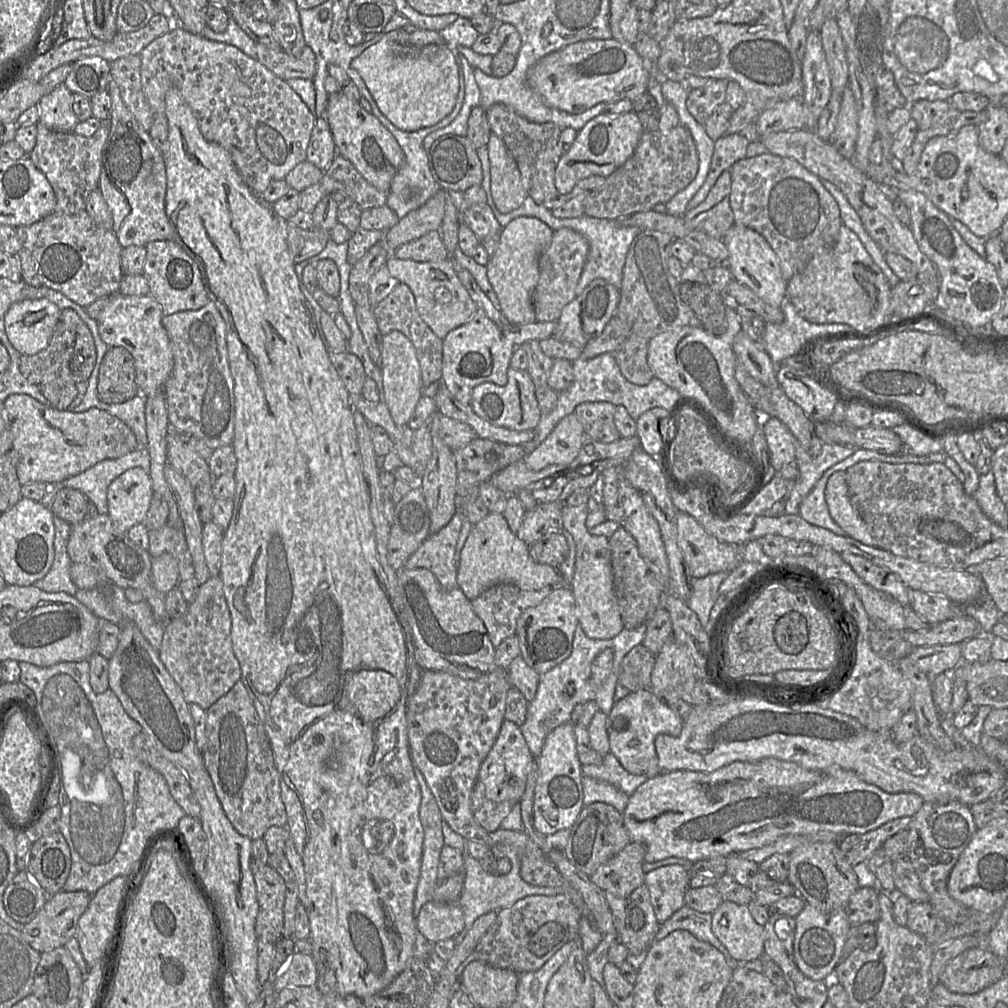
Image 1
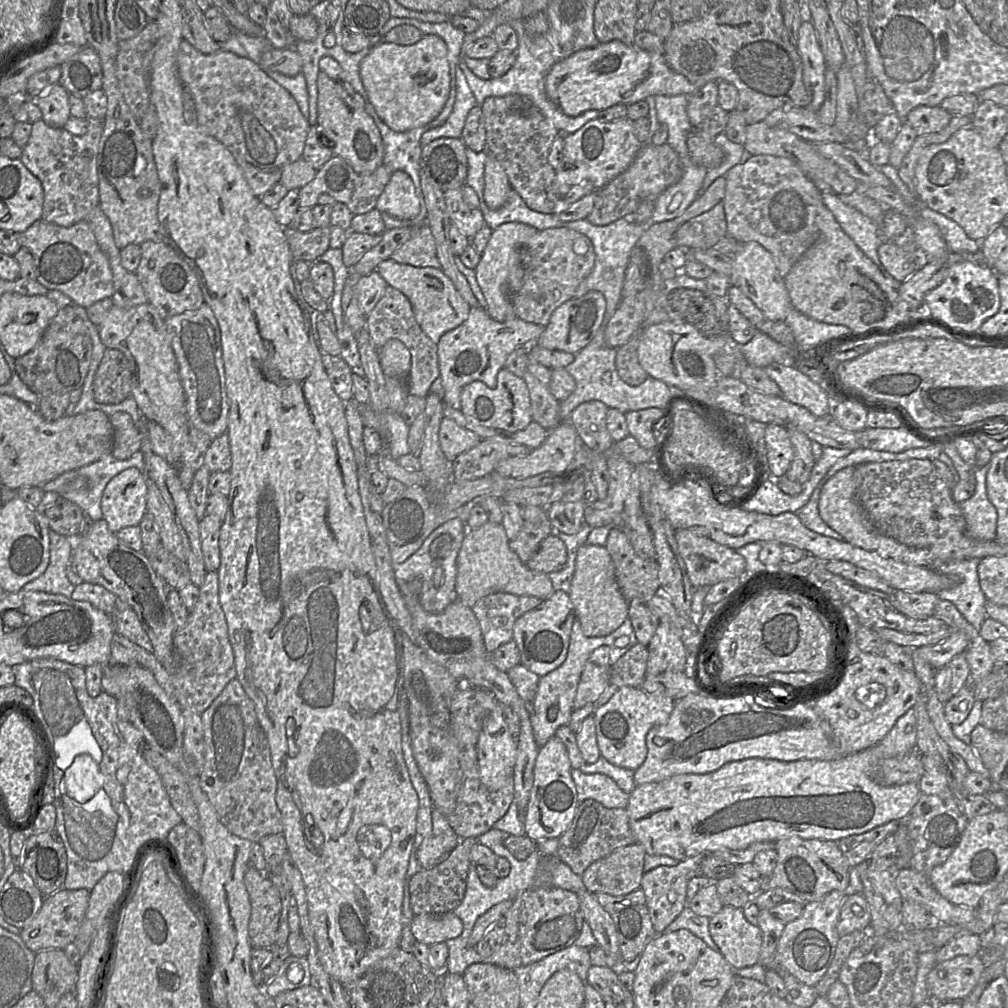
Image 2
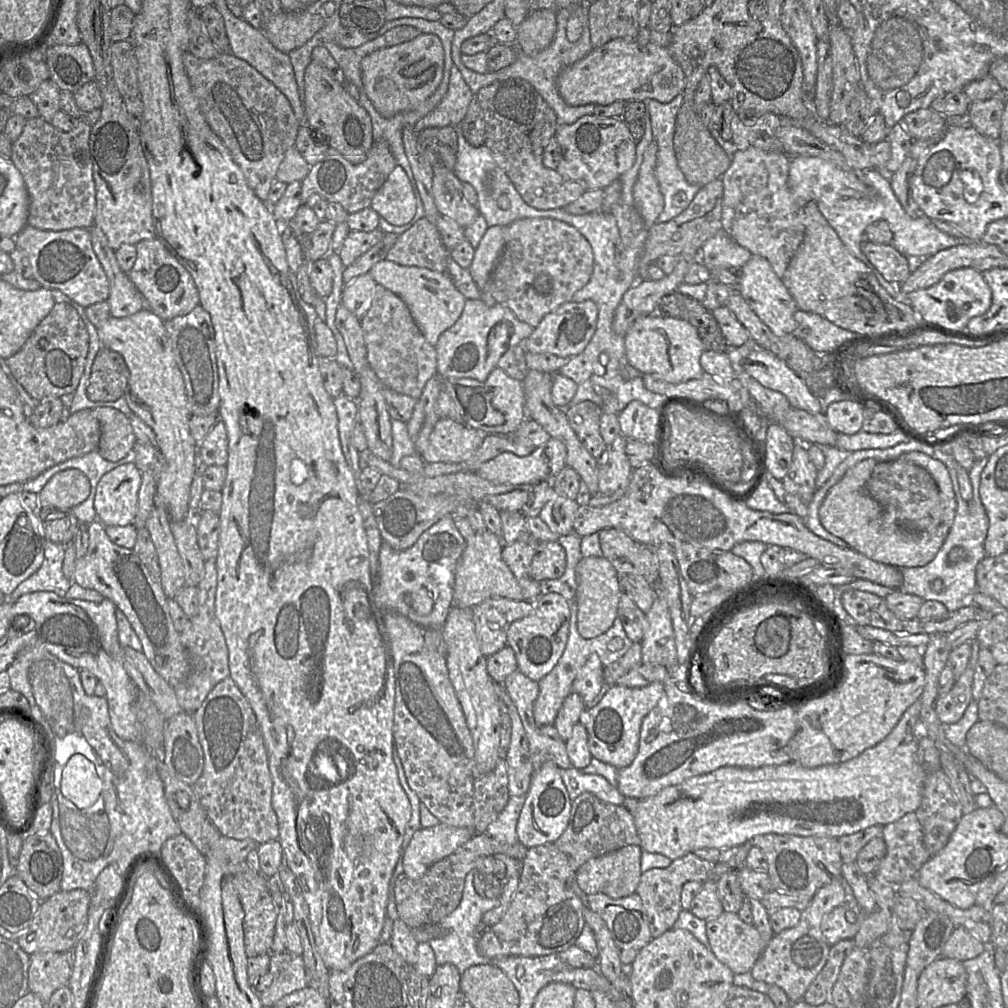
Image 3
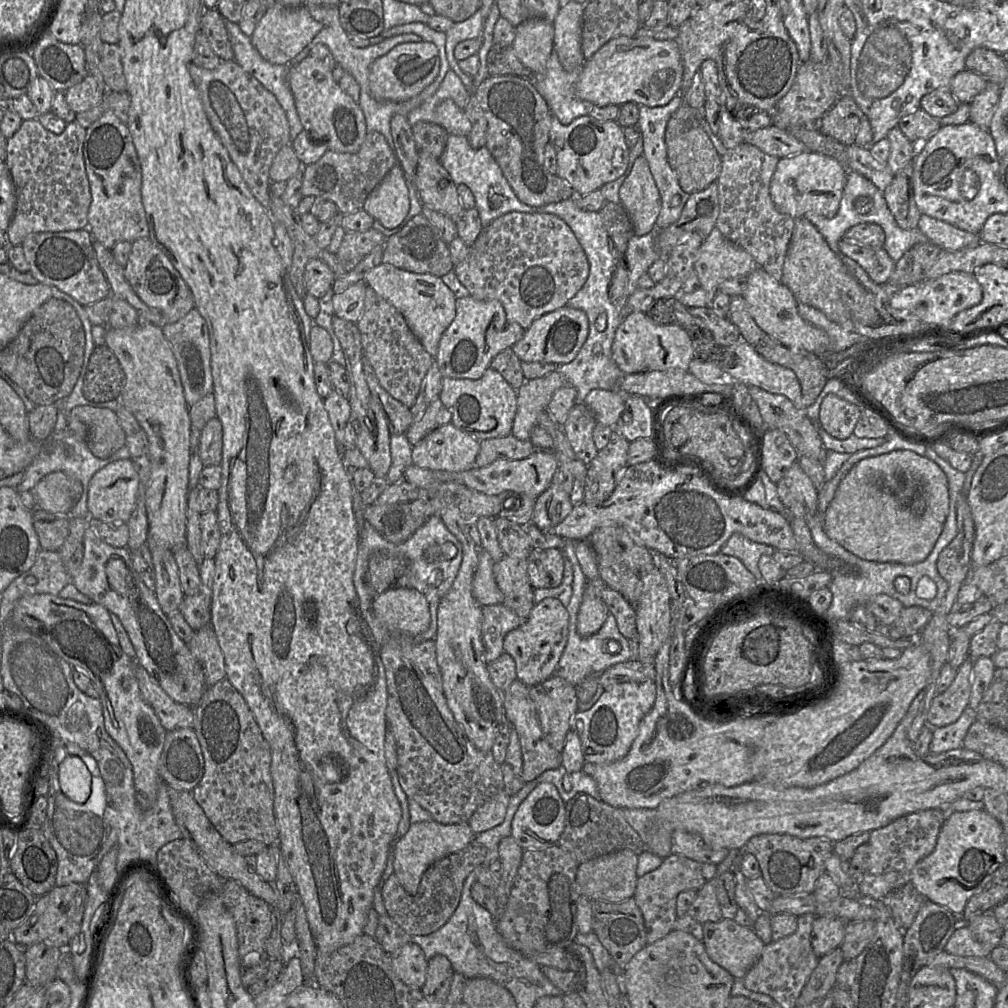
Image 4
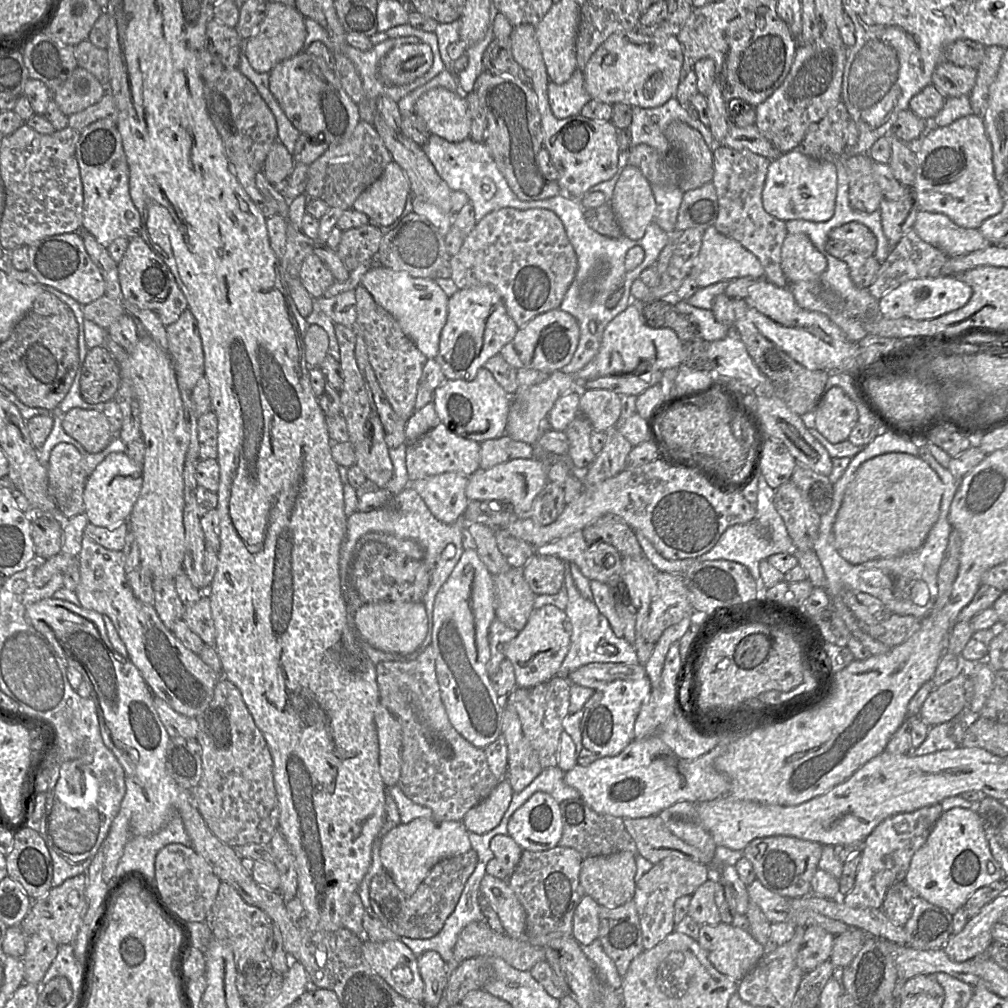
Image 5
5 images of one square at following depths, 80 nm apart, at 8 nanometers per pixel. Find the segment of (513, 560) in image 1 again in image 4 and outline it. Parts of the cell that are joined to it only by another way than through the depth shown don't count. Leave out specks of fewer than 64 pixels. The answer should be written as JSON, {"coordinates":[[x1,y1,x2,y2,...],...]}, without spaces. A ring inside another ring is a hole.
{"coordinates":[[478,548,478,567,472,582,472,593,481,606,503,602,503,594,493,576,494,564,491,556,485,550]]}

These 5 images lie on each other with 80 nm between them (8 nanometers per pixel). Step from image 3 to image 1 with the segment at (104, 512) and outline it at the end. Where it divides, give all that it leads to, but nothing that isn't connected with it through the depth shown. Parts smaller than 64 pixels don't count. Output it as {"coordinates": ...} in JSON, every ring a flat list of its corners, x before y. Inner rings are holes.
{"coordinates":[[140,467,128,469,112,481,107,490,108,515,113,527,125,533,134,525,143,523,153,498,150,476]]}

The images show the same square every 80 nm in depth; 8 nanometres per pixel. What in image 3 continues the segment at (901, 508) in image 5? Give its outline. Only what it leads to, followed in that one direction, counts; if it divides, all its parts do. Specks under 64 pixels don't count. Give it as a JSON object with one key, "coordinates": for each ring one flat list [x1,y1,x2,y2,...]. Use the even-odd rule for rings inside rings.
{"coordinates":[[917,451,902,454,899,458,923,467,936,482,942,503,942,521,935,529,913,531,902,527,867,493,865,484,878,463,873,458,864,459,849,468,829,489,819,508,820,522,828,532,873,561,897,568,922,567,931,562,941,548,953,524,957,502,949,471,941,461]]}

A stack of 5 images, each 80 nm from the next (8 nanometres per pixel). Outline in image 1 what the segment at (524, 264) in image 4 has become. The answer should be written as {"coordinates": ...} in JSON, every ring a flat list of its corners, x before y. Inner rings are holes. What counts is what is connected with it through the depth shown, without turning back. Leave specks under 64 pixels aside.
{"coordinates":[[570,228,554,231,551,242,539,257,539,279,532,296,536,321,557,321,562,309,576,297,576,287,587,260,589,248,586,237]]}

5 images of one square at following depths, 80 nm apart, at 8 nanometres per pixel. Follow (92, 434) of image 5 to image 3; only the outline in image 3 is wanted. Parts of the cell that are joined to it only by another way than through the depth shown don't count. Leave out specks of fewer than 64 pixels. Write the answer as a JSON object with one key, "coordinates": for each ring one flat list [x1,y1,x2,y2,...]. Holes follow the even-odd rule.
{"coordinates":[[110,407,92,408,91,413,99,421,101,429,96,451,112,462,125,458,137,441,129,418]]}

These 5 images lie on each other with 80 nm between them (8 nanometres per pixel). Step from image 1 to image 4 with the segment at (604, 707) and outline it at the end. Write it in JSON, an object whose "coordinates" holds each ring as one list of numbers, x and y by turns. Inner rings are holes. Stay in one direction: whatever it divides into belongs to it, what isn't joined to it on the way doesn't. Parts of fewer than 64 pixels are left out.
{"coordinates":[[567,540,566,544,561,550,563,553,563,557,566,557,572,563,573,584,572,584,572,596,569,605,566,607,569,613,568,641,566,643,564,651,555,668,553,675,565,679,573,686,577,686,588,676,598,676,601,672,610,668,613,665,631,660,632,654,630,650,629,640,621,634,621,632,618,629,616,619,611,613,608,614,606,621,604,622,600,630,595,634,589,637,582,637,577,632,578,611,582,602,587,579,584,576,581,567,579,565,579,562,577,560,574,551,574,541,581,541,581,540],[609,640,615,640,620,643,622,649,619,654,610,654,608,652]]}

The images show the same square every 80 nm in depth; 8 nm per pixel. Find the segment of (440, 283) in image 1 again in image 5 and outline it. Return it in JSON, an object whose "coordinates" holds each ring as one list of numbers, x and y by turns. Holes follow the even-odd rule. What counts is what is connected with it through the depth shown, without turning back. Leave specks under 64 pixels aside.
{"coordinates":[[377,265,365,273,360,285,371,294,377,304,397,320,404,334,427,359,436,357,440,333,447,320,449,297,434,280,415,278,406,272]]}

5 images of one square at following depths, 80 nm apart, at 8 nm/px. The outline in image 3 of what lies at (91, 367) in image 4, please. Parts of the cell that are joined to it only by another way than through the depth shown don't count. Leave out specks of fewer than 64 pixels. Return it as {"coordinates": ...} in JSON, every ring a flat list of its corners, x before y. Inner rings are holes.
{"coordinates":[[105,346,97,352,86,389,94,402,116,401,124,397,129,380,129,369,121,354]]}

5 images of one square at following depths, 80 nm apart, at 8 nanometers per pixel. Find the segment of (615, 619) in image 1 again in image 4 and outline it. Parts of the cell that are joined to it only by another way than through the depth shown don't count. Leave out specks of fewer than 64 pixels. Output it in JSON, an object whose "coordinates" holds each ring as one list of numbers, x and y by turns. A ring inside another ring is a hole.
{"coordinates":[[549,486,535,499,531,523,542,531,550,531,570,514,573,507,567,493],[600,577,586,581,577,618,577,632,582,637,598,632,610,613,601,597,605,587,606,584]]}

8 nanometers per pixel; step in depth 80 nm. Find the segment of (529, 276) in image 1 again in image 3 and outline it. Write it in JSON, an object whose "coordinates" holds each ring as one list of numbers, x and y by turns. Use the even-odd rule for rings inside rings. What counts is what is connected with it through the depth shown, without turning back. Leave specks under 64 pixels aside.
{"coordinates":[[506,226,488,227,468,268,479,289,483,290,504,249]]}

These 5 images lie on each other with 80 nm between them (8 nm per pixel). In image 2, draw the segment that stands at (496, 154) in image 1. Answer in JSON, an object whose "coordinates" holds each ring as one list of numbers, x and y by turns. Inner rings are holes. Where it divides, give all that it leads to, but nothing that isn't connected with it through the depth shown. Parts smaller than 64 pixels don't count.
{"coordinates":[[490,153,485,162,484,198,492,209,502,207,512,189,508,176,501,163]]}

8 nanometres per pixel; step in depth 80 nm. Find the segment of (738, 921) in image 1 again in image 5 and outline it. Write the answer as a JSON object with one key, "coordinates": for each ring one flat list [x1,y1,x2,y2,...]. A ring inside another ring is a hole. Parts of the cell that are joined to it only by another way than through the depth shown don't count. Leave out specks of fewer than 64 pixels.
{"coordinates":[[723,922,700,925,697,941,715,969,735,981,740,981,764,955,764,946,749,931]]}

